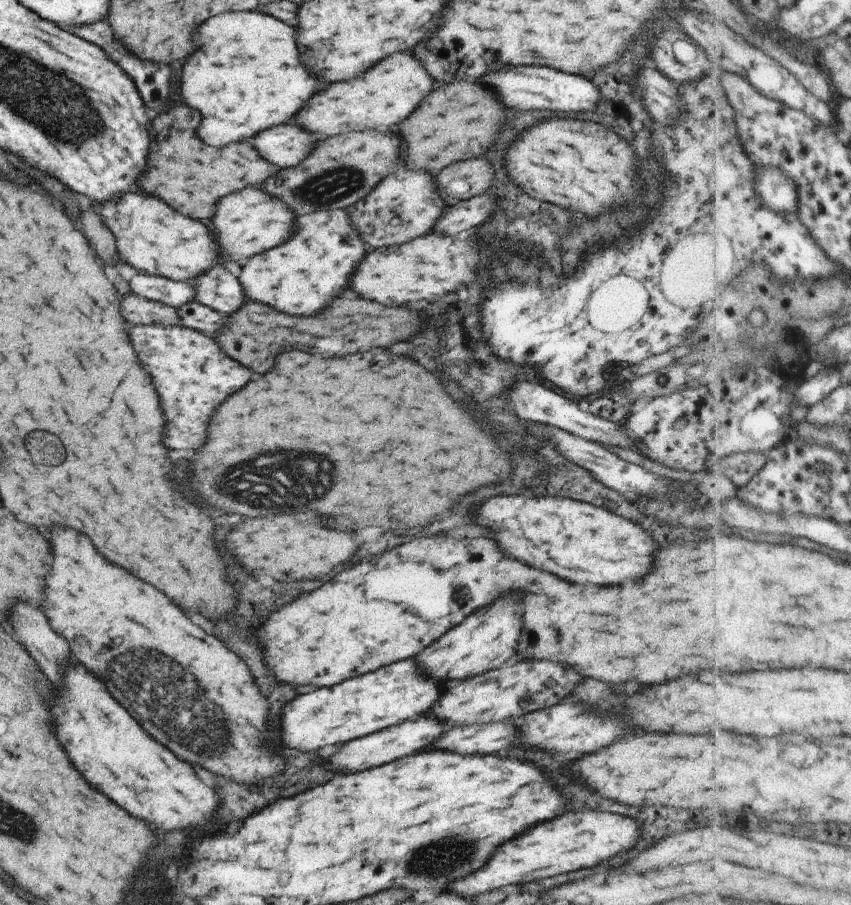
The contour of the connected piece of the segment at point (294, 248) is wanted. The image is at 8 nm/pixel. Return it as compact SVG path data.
M344 209L313 211L299 215L294 218L292 224L294 227L287 240L241 262L236 279L245 298L267 305L286 315L308 317L317 311L322 311L323 307L342 301L343 292L347 290L348 278L368 248L350 225Z

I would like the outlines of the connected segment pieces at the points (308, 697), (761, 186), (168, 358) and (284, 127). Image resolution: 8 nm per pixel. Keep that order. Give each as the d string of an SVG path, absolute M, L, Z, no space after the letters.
M403 660L363 676L343 680L331 688L317 688L295 696L281 708L279 738L283 746L311 752L392 727L404 720L413 720L417 715L425 715L448 685L427 679L417 670L411 660Z
M757 165L756 191L766 207L775 212L798 212L799 191L797 182L778 168Z
M179 325L131 326L127 328L127 336L139 366L151 376L159 396L159 408L165 416L163 446L183 450L199 448L205 440L205 424L211 412L249 380L249 372L229 360L207 334Z
M277 124L253 136L255 152L278 168L296 165L313 145L309 134L293 124Z

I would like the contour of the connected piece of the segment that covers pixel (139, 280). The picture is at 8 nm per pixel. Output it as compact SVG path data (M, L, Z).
M136 273L127 281L133 295L139 294L150 301L170 306L178 306L194 300L192 284L185 281L174 281L159 275Z

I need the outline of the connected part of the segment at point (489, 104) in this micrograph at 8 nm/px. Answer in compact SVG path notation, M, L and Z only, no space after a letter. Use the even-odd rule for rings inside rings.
M465 80L435 86L407 120L397 124L401 142L399 160L405 164L405 169L425 171L434 177L441 168L457 160L483 154L489 142L496 139L499 124L503 124L503 112L493 92Z

